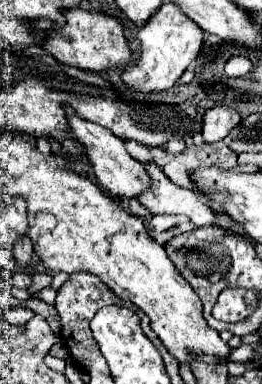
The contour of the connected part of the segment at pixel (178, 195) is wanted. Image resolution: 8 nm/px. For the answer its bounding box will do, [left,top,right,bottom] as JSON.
[137,164,221,226]

